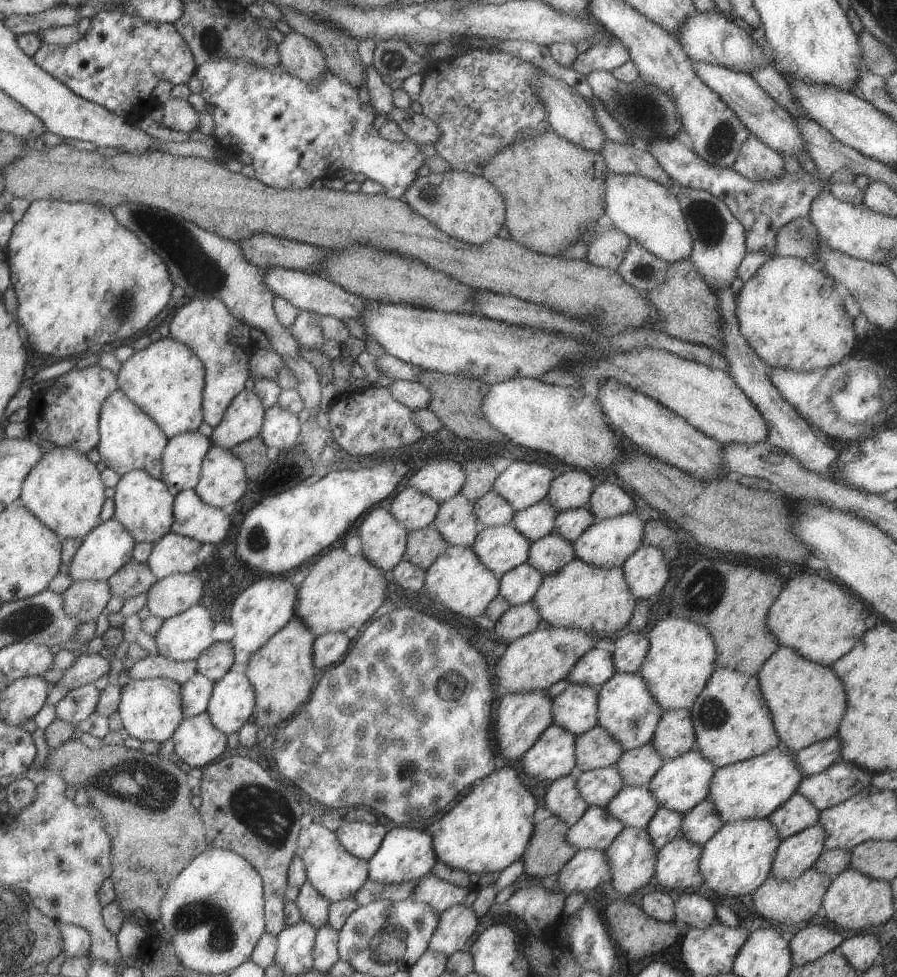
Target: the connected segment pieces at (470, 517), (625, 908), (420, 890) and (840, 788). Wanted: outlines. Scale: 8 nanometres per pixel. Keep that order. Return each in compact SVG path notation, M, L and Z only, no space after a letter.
M461 493L441 504L432 526L449 545L472 547L480 532L474 506Z
M627 899L614 900L608 910L606 910L606 920L610 924L610 934L612 938L619 944L617 947L621 948L630 959L646 960L652 958L658 952L668 950L674 942L678 942L683 935L684 927L678 922L661 922L651 918L636 904L632 904Z
M431 872L418 881L411 898L430 904L436 914L442 915L442 912L456 904L471 906L476 901L477 893L471 886L467 888L454 886Z
M839 760L820 774L804 777L797 792L806 796L821 812L846 802L871 784L873 773Z

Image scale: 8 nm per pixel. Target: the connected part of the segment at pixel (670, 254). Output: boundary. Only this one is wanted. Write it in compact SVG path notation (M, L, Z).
M608 174L602 194L606 216L613 226L648 252L667 263L685 260L693 250L693 241L675 191L650 178L632 174Z

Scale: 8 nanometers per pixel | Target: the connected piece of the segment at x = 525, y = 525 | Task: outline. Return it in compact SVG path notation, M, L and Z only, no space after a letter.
M548 498L529 508L514 512L512 526L531 542L545 538L554 532L558 512Z

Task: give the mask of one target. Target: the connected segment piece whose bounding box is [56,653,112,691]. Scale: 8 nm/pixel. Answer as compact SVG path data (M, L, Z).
M83 653L68 670L64 671L64 676L56 682L56 685L66 686L68 690L72 691L89 683L94 683L102 676L108 676L112 668L111 663L102 658L99 653Z

